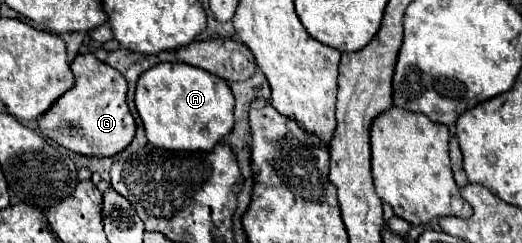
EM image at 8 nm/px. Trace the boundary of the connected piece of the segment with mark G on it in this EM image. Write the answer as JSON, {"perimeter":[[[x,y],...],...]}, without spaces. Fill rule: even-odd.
{"perimeter":[[[94,54],[76,56],[70,68],[74,74],[74,88],[64,92],[56,104],[52,104],[46,114],[38,118],[40,132],[82,156],[114,156],[122,152],[132,142],[136,132],[134,116],[126,106],[124,76],[112,66],[100,62]],[[74,116],[78,116],[78,124]]]}

